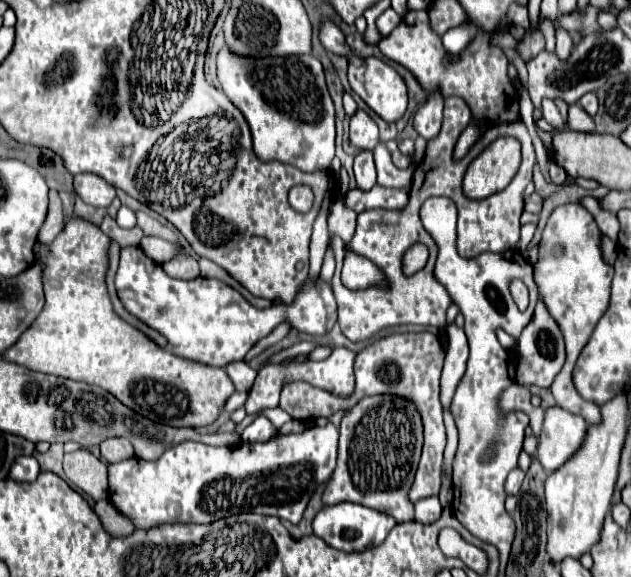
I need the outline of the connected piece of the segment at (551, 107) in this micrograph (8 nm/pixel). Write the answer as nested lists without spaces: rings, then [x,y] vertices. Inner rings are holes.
[[[543,100],[543,118],[555,128],[555,130],[563,130],[565,128],[565,118],[561,116],[559,108],[555,106],[553,100]]]

